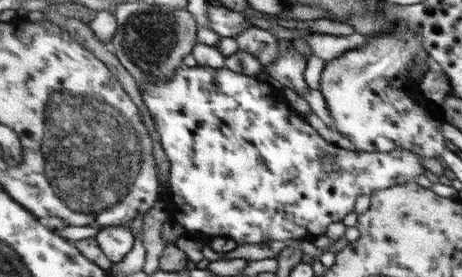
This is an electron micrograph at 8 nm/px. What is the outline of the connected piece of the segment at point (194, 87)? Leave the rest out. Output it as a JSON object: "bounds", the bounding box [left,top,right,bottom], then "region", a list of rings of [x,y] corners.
{"bounds":[141,65,426,246],"region":[[[197,65],[181,66],[175,77],[167,81],[152,82],[141,86],[143,102],[149,110],[160,142],[170,163],[170,192],[168,197],[169,217],[177,221],[186,232],[202,233],[210,239],[214,237],[230,238],[239,246],[246,244],[265,244],[272,240],[295,240],[307,236],[307,233],[319,236],[327,232],[327,226],[333,222],[341,222],[349,212],[354,212],[356,203],[361,196],[371,196],[376,190],[391,188],[398,184],[415,181],[417,176],[425,172],[426,166],[411,149],[396,148],[391,152],[351,151],[326,142],[317,130],[298,115],[284,100],[281,92],[272,85],[260,81],[254,76],[236,74],[229,68],[215,69]]]}

